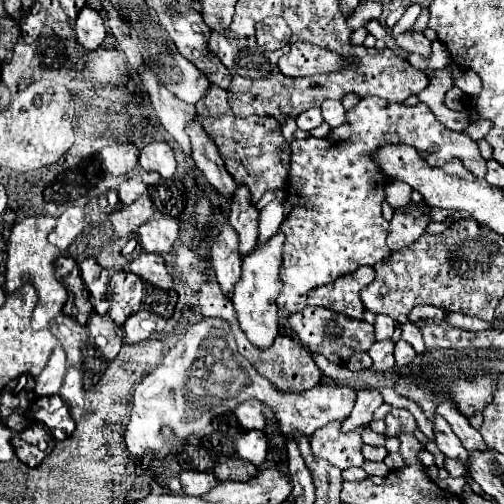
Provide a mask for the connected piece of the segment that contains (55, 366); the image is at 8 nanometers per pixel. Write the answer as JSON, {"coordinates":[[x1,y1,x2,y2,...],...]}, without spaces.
{"coordinates":[[56,347,44,367,44,371,38,375,36,379,36,387,34,393,38,397,48,397,48,395,56,395,62,387,62,379,66,375,68,369,68,361,66,361,66,353,62,351,62,347]]}

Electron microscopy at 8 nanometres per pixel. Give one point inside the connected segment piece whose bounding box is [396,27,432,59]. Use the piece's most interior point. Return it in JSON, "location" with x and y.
{"location":[415,42]}

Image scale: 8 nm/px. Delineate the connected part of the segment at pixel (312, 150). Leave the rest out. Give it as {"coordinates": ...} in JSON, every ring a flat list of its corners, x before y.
{"coordinates":[[366,97,346,111,346,117,348,121,324,139,308,137,290,143,286,215,280,223,286,243,282,247,284,287,276,299,278,311,302,311,310,289,328,285,362,265,374,265,390,253,386,245,388,221,382,221,380,209,388,179,372,161,372,151,386,143,410,143,420,151,438,145,440,151,426,155,426,163,440,167,450,159,460,159,476,177,486,175,486,161,480,157,476,141,464,133,446,129,424,103,406,107,402,103]]}

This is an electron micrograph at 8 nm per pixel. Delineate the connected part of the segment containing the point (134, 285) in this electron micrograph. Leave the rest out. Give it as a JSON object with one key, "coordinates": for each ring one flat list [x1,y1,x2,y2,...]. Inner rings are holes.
{"coordinates":[[116,271,110,279,110,289,112,301,108,315,114,323,124,325,124,321,142,307,144,283,130,271]]}

